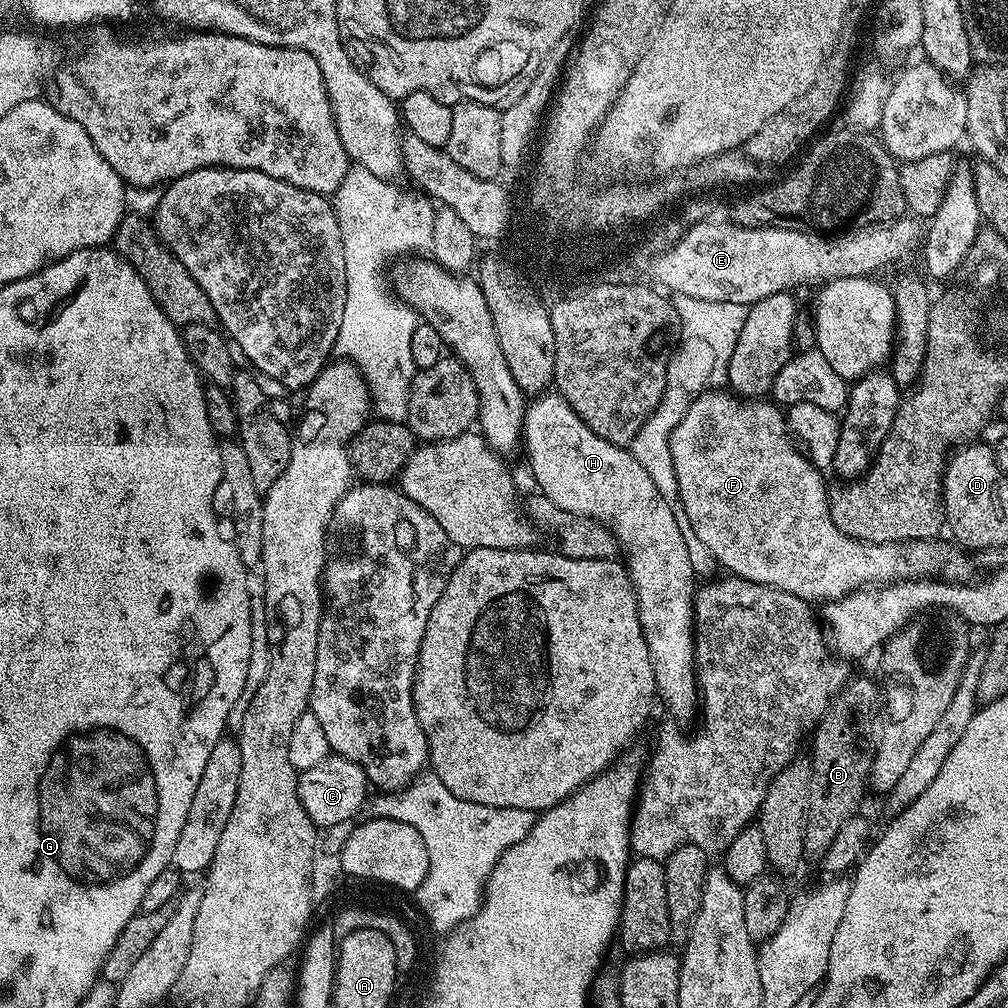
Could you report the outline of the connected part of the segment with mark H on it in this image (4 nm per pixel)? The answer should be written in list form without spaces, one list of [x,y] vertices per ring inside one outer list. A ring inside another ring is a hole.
[[[540,394],[535,398],[529,399],[524,409],[522,452],[528,455],[528,468],[532,471],[532,476],[536,479],[537,486],[540,487],[537,488],[539,495],[550,498],[550,502],[554,502],[554,506],[558,506],[563,512],[586,516],[588,519],[594,520],[596,523],[606,526],[612,531],[612,536],[616,539],[619,551],[626,561],[628,576],[632,580],[632,589],[636,591],[640,625],[642,626],[644,641],[650,650],[650,662],[654,666],[654,682],[656,683],[656,691],[659,699],[661,701],[664,699],[665,706],[668,707],[674,715],[681,716],[682,719],[688,720],[695,712],[696,715],[698,712],[696,638],[694,635],[694,597],[698,587],[698,574],[692,569],[690,550],[686,550],[686,538],[682,538],[682,530],[678,530],[678,522],[674,522],[674,510],[670,510],[670,506],[666,506],[666,498],[662,498],[662,494],[658,494],[658,486],[654,486],[654,482],[650,479],[650,474],[646,474],[646,469],[632,457],[631,451],[629,451],[627,447],[606,442],[606,438],[598,438],[598,434],[594,434],[594,430],[590,430],[586,426],[586,422],[582,422],[582,418],[578,418],[578,414],[574,414],[574,410],[565,402],[563,396],[559,394],[548,395],[549,394]]]

